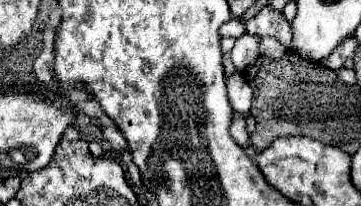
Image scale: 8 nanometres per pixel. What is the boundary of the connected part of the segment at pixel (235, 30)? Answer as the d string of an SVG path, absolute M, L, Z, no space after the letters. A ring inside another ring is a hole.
M230 19L228 23L224 23L224 25L220 27L220 37L222 37L222 39L224 39L224 37L234 37L234 39L238 39L240 35L244 35L244 23L238 21L238 19Z

